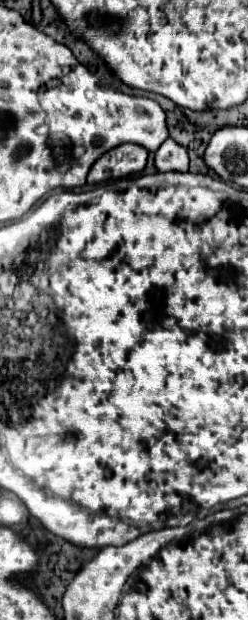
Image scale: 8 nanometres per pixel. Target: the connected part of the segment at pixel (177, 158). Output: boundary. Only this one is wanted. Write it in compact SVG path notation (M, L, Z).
M166 139L156 151L154 163L158 171L188 171L188 153L174 139Z

